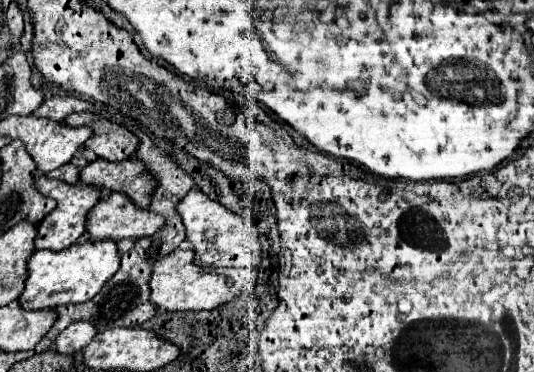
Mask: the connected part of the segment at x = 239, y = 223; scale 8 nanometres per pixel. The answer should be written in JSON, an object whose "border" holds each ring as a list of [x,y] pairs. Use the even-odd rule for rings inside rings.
{"border":[[[192,188],[184,200],[176,206],[184,226],[186,226],[186,236],[194,246],[196,256],[202,256],[204,252],[212,252],[212,266],[260,266],[262,262],[262,246],[260,246],[260,236],[254,220],[242,218],[216,200],[210,200],[202,190]]]}

